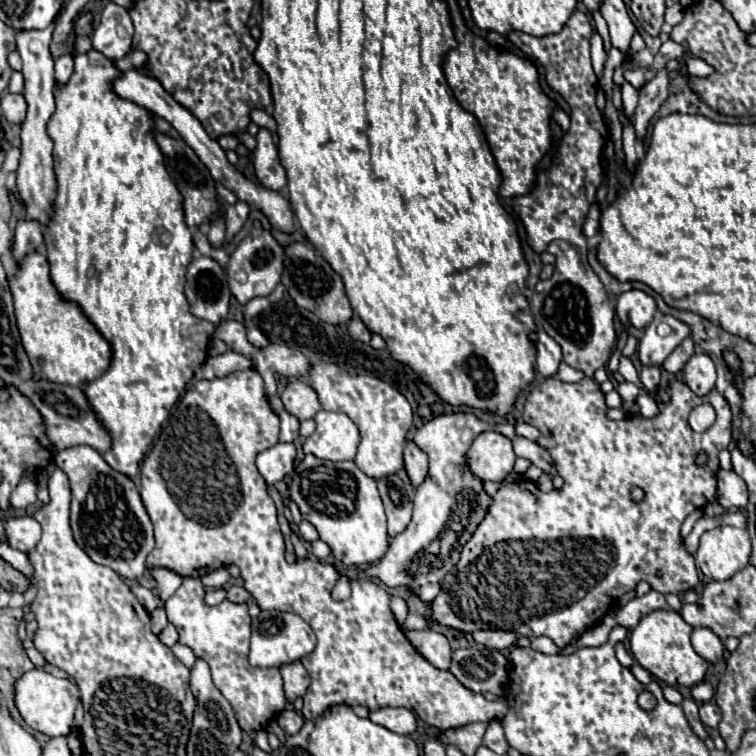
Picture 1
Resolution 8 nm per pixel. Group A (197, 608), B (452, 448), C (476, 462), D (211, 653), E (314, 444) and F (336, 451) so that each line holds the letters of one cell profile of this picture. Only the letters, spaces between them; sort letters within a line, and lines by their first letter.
A D
B
C
E F

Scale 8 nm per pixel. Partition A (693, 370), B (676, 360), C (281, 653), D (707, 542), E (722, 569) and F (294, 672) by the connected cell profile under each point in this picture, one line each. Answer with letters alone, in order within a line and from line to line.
A
B
C
D E
F

